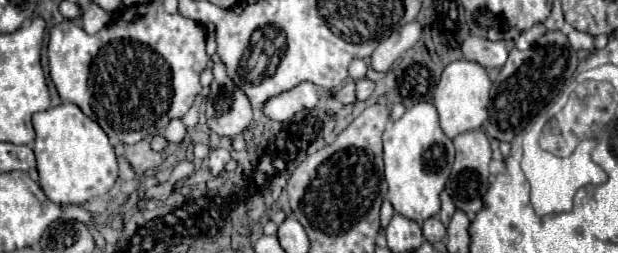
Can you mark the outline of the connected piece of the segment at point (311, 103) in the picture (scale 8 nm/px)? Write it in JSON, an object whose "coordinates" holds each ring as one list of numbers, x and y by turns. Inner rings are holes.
{"coordinates":[[303,82,287,92,271,96,263,104,263,114,275,122,291,120,299,110,311,110,319,102,319,88,311,82]]}

